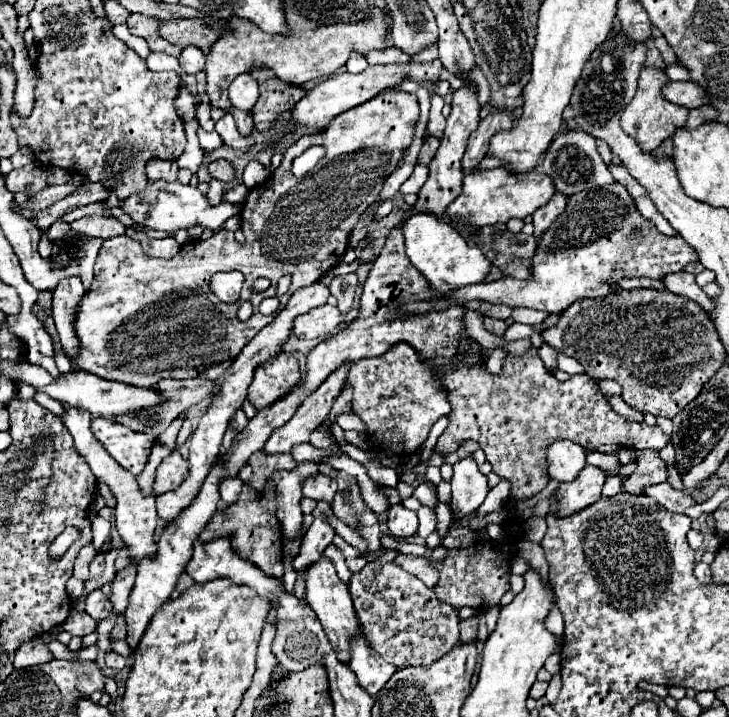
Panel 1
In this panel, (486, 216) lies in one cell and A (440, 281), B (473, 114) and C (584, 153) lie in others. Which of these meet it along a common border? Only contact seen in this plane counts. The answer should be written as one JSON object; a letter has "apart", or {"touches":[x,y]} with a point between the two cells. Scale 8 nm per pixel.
{"A":{"touches":[449,220]},"B":{"touches":[456,196]},"C":{"touches":[548,176]}}

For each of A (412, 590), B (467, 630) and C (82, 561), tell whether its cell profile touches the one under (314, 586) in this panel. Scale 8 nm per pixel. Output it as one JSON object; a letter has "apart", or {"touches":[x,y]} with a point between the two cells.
{"A":{"touches":[354,608]},"B":"apart","C":"apart"}

